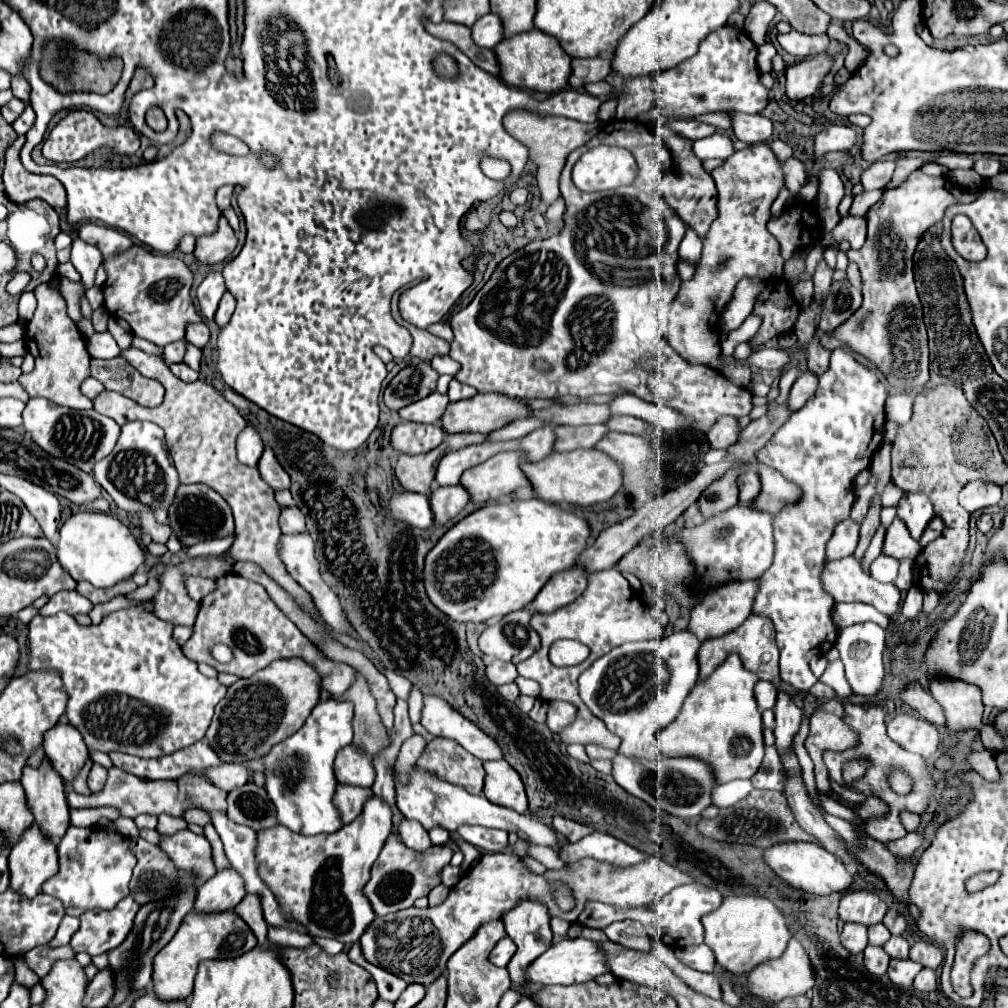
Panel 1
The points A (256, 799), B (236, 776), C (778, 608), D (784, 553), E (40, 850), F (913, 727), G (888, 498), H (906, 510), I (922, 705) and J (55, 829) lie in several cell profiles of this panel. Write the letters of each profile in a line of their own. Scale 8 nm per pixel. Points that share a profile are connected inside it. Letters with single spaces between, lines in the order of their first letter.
A
B
C D
E
F
G
H
I
J

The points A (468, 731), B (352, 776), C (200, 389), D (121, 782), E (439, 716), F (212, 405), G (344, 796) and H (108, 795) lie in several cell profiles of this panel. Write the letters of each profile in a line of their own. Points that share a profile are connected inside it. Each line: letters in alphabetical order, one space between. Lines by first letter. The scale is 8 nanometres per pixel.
A E
B
C F
D H
G

